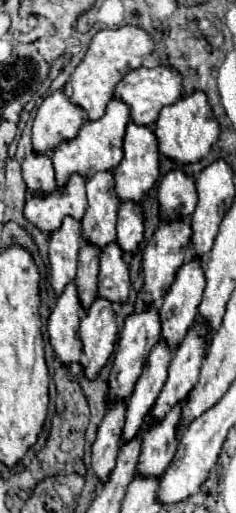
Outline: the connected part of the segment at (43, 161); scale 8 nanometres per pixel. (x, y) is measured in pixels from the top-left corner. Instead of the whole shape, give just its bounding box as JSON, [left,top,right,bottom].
[22,154,56,196]

